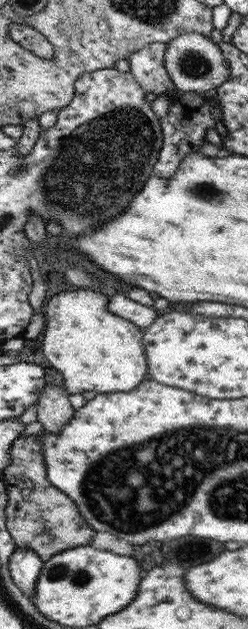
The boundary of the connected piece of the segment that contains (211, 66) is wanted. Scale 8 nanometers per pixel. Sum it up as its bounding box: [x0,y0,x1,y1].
[164,32,229,93]

